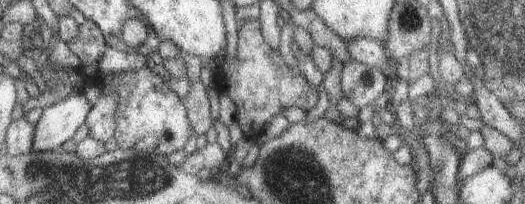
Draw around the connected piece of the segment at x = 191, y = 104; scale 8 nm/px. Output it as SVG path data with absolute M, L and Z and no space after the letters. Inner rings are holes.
M197 80L188 85L186 94L180 99L183 107L185 107L192 133L196 136L204 134L213 125L213 120L209 116L206 89L200 80Z

